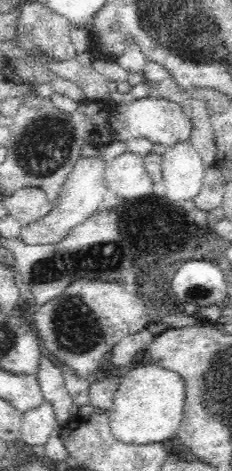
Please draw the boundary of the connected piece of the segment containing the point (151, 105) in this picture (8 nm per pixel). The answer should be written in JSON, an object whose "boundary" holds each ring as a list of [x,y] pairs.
{"boundary":[[[148,96],[148,98],[120,104],[116,110],[112,110],[110,126],[114,132],[114,140],[124,140],[130,136],[144,136],[152,144],[164,144],[166,148],[170,148],[172,144],[188,142],[194,130],[194,122],[184,112],[184,106],[166,98],[160,98],[160,96]]]}

